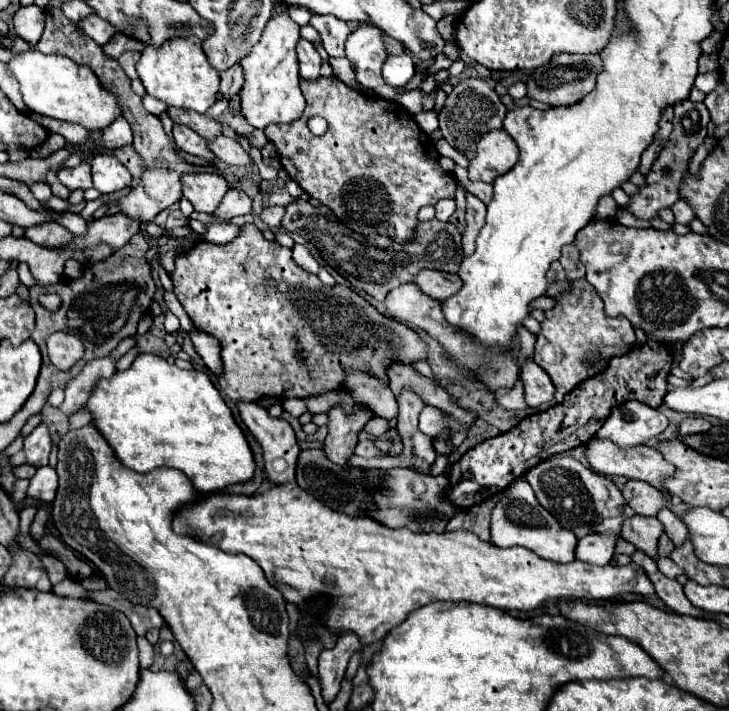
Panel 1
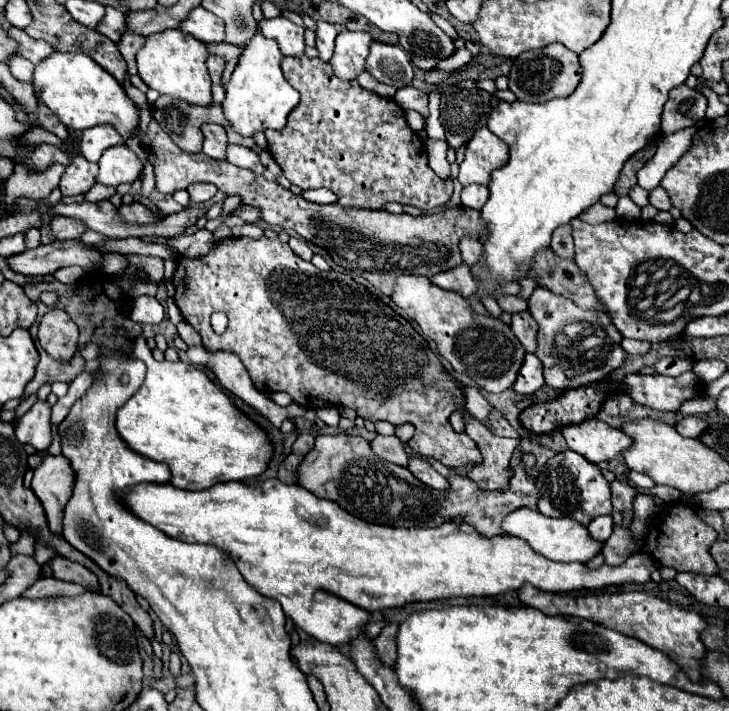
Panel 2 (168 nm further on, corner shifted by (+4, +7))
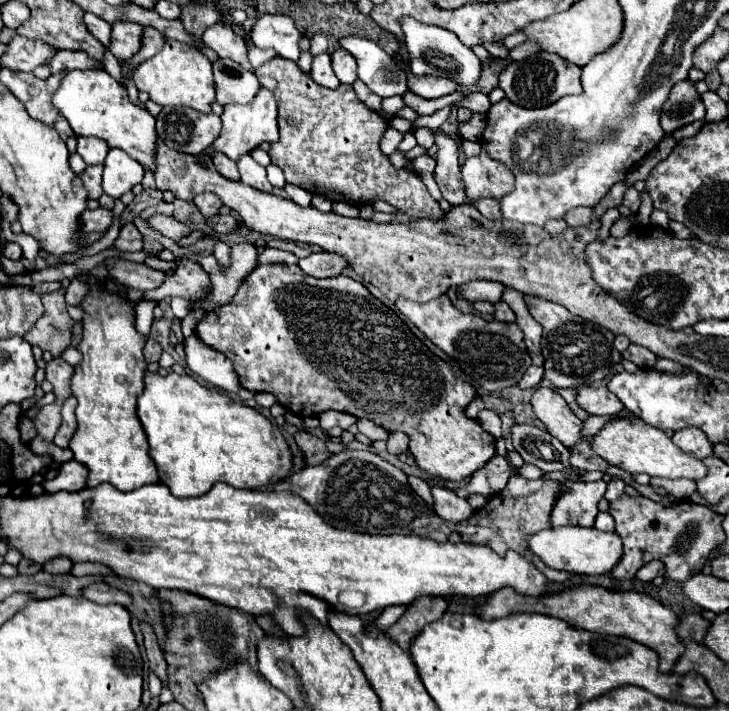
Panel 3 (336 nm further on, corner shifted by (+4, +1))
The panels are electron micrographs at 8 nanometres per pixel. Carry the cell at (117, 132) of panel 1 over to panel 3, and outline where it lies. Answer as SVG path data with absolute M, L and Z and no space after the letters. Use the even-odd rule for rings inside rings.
M78 136L78 146L76 146L76 152L82 156L82 160L92 166L92 164L102 164L106 154L108 154L108 146L104 142L100 142L100 138L84 138L84 136Z

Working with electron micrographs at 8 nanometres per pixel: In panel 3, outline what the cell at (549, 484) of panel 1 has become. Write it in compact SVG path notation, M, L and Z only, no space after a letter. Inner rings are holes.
M568 482L568 492L560 494L552 510L552 526L594 526L598 502L606 492L606 482Z

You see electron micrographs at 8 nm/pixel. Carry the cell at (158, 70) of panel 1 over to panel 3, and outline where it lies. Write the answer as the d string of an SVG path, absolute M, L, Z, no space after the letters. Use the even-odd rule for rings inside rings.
M168 40L164 50L150 60L144 60L132 74L136 88L148 92L150 100L162 106L188 106L202 114L210 114L212 102L216 100L216 84L212 78L212 62L196 48L184 46L182 42Z

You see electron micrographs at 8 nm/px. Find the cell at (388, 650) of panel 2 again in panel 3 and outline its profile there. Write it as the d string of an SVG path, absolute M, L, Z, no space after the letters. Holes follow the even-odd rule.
M418 598L408 606L404 616L388 630L388 636L402 646L402 650L410 648L410 638L414 634L420 634L424 626L436 622L444 610L448 608L450 598Z

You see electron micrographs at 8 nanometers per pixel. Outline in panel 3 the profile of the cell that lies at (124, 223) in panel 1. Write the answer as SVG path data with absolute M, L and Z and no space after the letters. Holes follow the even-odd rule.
M154 214L148 222L150 222L150 226L152 226L152 228L160 230L166 238L172 238L174 242L178 242L180 238L184 238L184 236L192 234L192 228L190 228L190 226L186 226L186 224L178 222L178 220L176 220L176 218L172 218L172 216Z

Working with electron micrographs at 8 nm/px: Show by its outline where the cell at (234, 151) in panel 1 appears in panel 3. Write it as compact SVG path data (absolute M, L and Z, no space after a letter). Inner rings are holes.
M246 154L246 158L240 158L238 170L240 170L240 180L244 184L256 186L256 190L262 190L262 192L272 192L274 190L274 186L266 178L264 166L260 166L250 154Z

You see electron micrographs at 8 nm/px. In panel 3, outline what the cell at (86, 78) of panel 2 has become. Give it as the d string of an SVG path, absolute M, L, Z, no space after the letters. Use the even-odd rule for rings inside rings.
M106 70L66 72L52 102L68 120L76 136L100 138L108 144L108 148L120 148L146 170L156 172L156 120L146 108L132 104L126 94L126 86L114 80Z

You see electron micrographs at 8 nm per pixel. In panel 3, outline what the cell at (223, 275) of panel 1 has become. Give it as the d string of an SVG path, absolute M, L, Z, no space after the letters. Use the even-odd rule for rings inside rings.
M260 264L244 278L230 304L198 322L196 334L234 362L242 388L274 394L278 404L300 418L338 410L372 420L386 432L404 432L410 438L410 452L428 476L458 482L470 478L496 454L492 434L464 414L476 388L456 378L450 364L430 352L394 310L348 276L318 280L304 274L300 266Z

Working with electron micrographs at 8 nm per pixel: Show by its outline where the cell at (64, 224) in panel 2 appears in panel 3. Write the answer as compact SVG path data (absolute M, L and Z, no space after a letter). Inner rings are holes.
M96 208L96 210L86 210L82 214L82 230L86 234L90 232L96 232L96 234L102 234L106 232L112 222L114 222L114 216L112 216L112 210L104 210L104 208Z

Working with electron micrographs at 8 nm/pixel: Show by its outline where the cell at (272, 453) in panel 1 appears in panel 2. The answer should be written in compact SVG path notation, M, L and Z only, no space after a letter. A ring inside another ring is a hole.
M196 346L196 348L188 348L188 358L190 358L190 362L192 364L202 364L202 366L208 366L208 368L212 368L212 372L216 374L216 378L218 378L218 382L228 390L228 392L232 392L234 396L238 396L244 404L248 404L250 408L254 408L258 414L262 414L264 418L268 418L270 422L272 422L272 426L276 426L276 428L280 428L282 426L282 422L284 420L288 420L288 418L293 417L302 417L306 411L306 409L295 402L292 402L287 407L278 406L276 402L272 402L266 394L262 394L262 392L258 392L256 388L254 388L254 384L252 384L252 380L250 380L250 376L248 376L248 372L246 372L246 368L240 364L240 360L238 360L238 356L232 356L230 352L218 352L216 356L210 356L210 352L208 350L204 350L202 346Z

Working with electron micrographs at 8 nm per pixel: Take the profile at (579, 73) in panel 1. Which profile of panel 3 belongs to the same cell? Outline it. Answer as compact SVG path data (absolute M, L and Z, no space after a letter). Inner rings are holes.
M540 52L522 64L518 64L518 62L508 64L500 74L500 88L504 90L504 94L510 102L524 106L524 108L540 108L540 106L548 106L548 104L560 100L562 96L582 94L580 72L582 70L578 66L558 58L556 54Z

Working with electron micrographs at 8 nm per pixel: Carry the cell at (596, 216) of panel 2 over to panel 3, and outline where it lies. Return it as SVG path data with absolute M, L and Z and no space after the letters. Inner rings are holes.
M574 208L564 214L564 222L568 226L588 226L592 218L592 208Z

